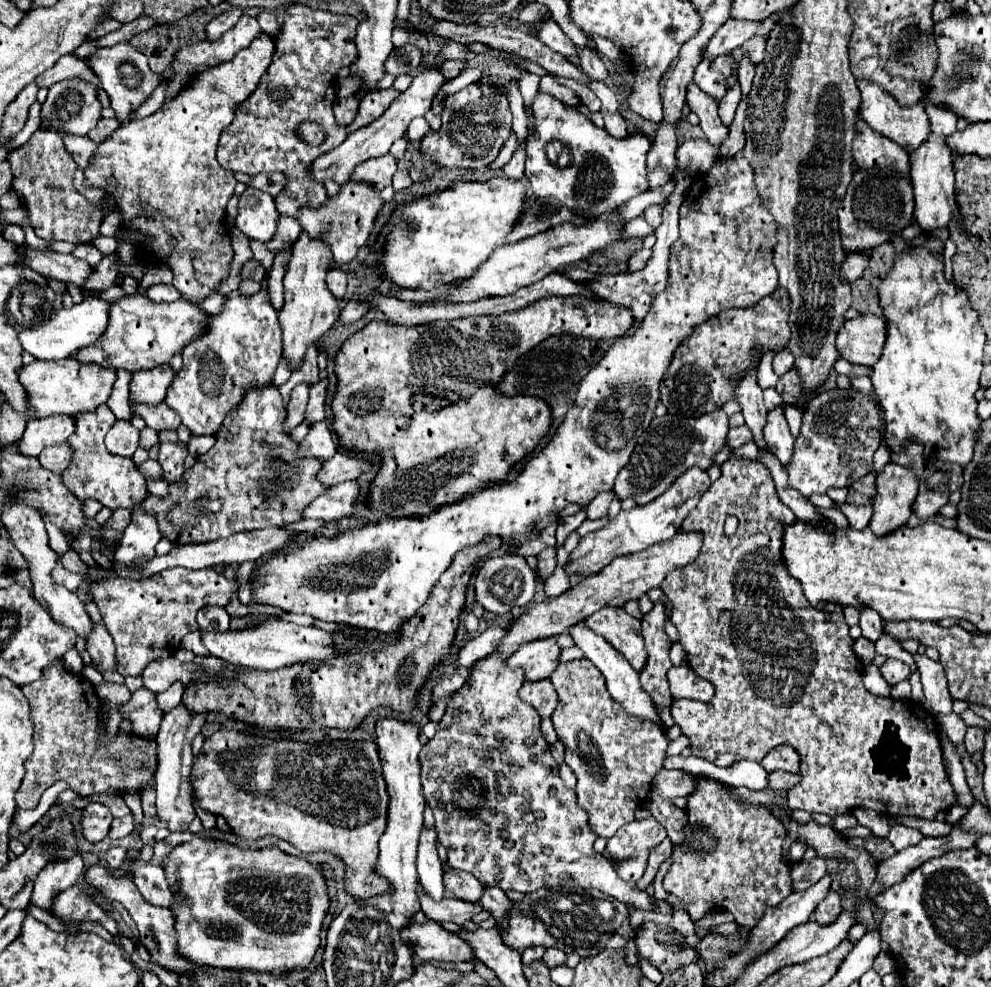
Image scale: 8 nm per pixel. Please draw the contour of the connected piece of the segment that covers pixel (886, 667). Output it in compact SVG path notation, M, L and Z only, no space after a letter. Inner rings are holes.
M887 659L887 661L881 665L881 673L883 673L883 677L885 677L887 683L897 685L899 681L903 681L903 679L909 677L911 669L909 669L909 665L905 665L905 663L901 663L901 661Z

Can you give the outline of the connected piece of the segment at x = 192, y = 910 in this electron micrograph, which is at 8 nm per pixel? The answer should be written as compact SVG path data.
M195 837L177 845L165 863L167 881L175 887L173 915L177 917L179 951L195 963L223 969L251 969L251 971L305 971L319 945L321 925L329 913L327 881L321 865L291 857L279 847L243 849L229 841Z

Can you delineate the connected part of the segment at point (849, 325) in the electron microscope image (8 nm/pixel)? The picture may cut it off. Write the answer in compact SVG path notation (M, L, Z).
M861 315L847 321L837 337L841 357L859 365L877 363L885 347L885 329L883 315Z

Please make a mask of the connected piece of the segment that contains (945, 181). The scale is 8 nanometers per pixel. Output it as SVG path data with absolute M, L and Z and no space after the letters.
M925 103L925 111L931 123L931 135L921 143L921 147L909 155L911 159L911 181L915 189L915 221L917 225L929 233L939 227L947 227L953 217L957 217L955 205L955 177L953 177L953 157L945 143L947 135L957 129L957 115L949 111L949 107L937 107L937 103Z

